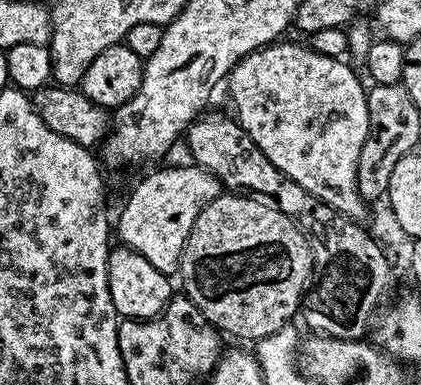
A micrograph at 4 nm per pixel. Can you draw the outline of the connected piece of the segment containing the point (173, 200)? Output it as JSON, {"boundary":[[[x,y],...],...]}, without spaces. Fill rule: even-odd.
{"boundary":[[[196,163],[188,164],[177,165],[174,169],[157,169],[147,174],[134,187],[133,194],[121,209],[121,218],[115,221],[116,236],[117,233],[121,236],[120,244],[143,255],[151,267],[166,275],[178,272],[181,253],[185,250],[199,211],[203,211],[203,207],[210,205],[223,192],[218,177]]]}

